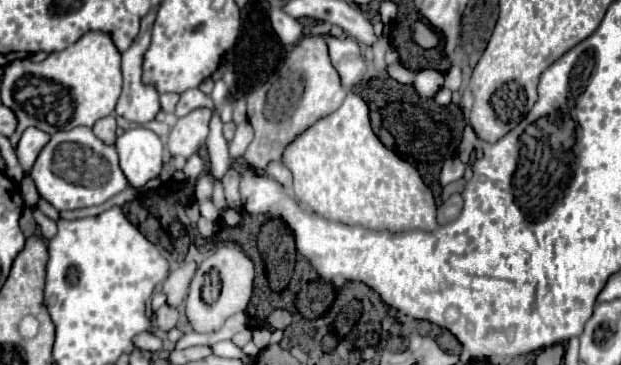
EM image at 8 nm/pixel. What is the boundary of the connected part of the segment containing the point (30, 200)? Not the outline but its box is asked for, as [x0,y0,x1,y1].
[21,176,39,208]

